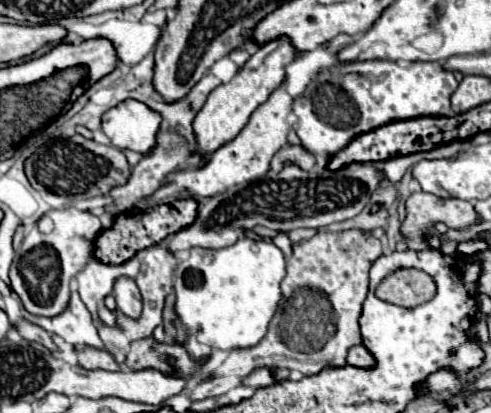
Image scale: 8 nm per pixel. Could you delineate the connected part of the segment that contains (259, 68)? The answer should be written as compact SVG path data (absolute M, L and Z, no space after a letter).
M286 35L272 39L268 43L262 43L256 49L256 53L246 61L246 65L232 77L232 81L218 85L210 93L206 105L196 115L196 121L194 121L194 133L198 137L196 151L204 153L202 159L206 159L206 155L216 151L220 145L232 141L232 137L236 137L236 133L240 133L240 129L248 123L254 109L258 105L262 105L274 89L278 89L282 85L282 81L286 77L286 65L290 65L296 59L296 55L298 55L298 51L294 49L292 41Z

